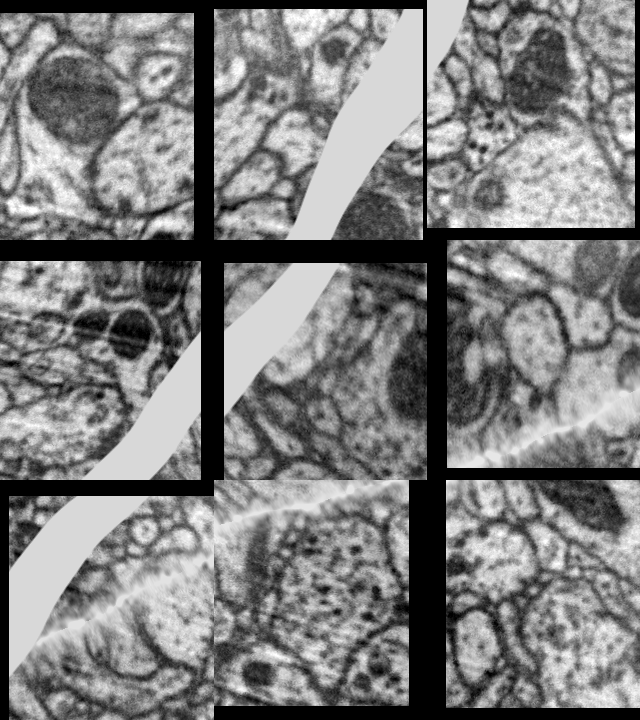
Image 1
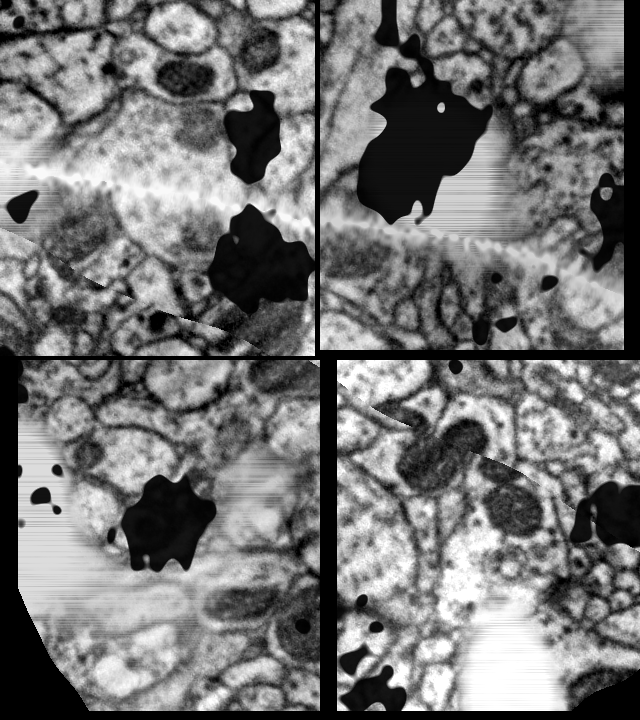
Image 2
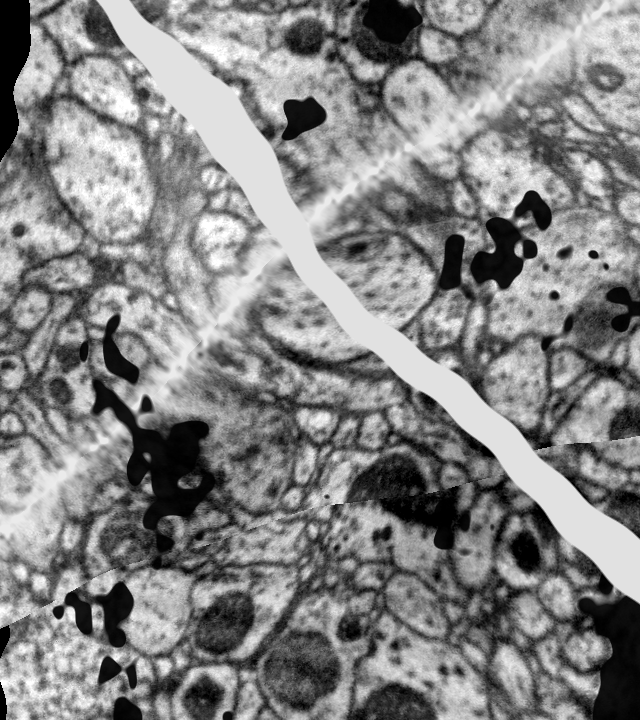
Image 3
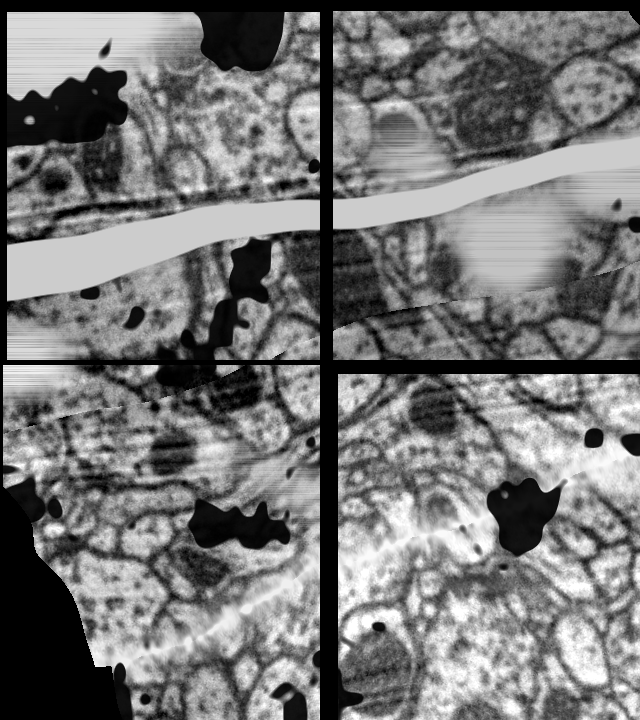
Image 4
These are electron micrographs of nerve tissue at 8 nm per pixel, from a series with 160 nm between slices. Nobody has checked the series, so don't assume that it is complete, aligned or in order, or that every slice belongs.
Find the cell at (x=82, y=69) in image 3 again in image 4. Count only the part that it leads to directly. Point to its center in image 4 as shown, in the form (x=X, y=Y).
(x=25, y=211)

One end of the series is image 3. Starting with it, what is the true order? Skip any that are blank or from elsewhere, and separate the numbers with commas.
3, 4, 2, 1

